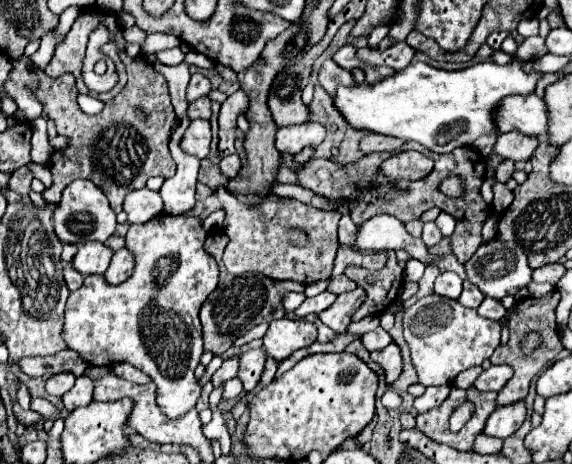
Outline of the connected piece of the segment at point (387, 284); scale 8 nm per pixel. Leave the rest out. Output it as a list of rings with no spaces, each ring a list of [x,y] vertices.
[[[388,252],[388,264],[382,270],[366,270],[366,268],[358,268],[358,266],[348,266],[344,270],[344,274],[348,278],[352,278],[360,288],[364,288],[366,292],[366,300],[364,304],[356,310],[354,314],[354,322],[368,316],[368,314],[380,314],[384,308],[390,306],[392,300],[396,300],[398,296],[398,288],[402,286],[404,274],[402,268],[398,266],[396,254]]]

